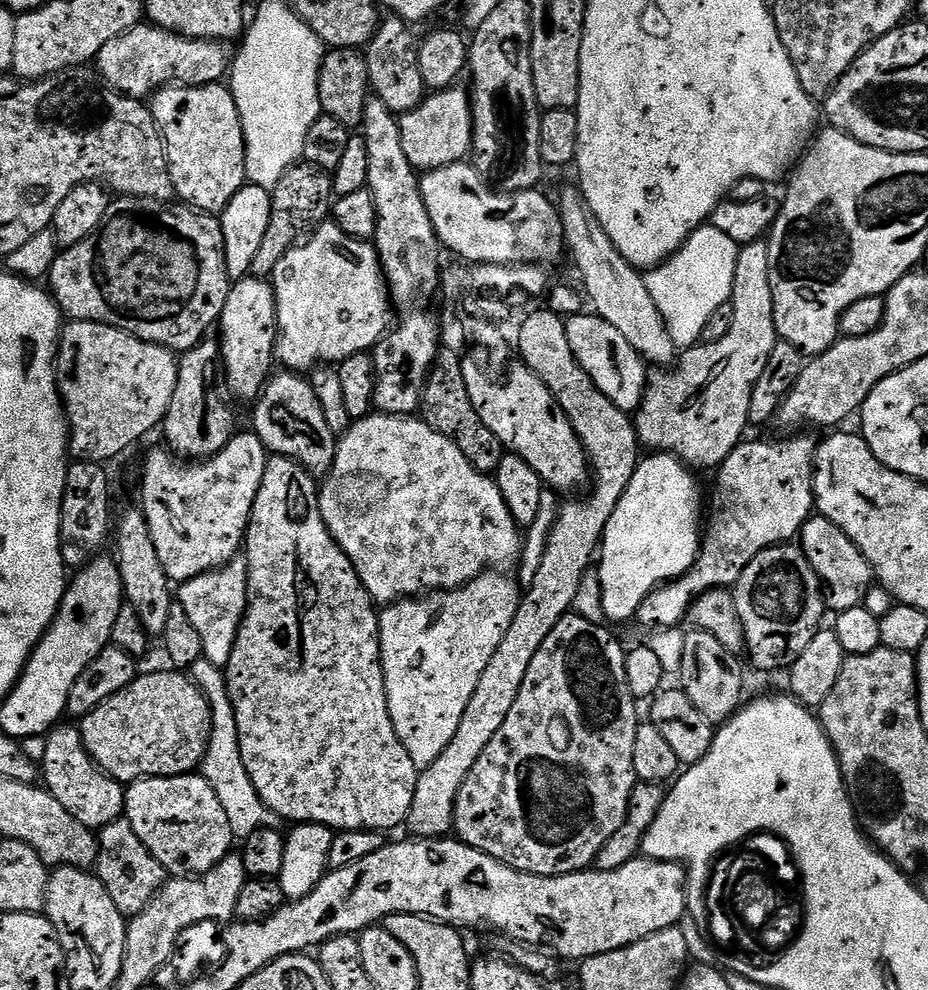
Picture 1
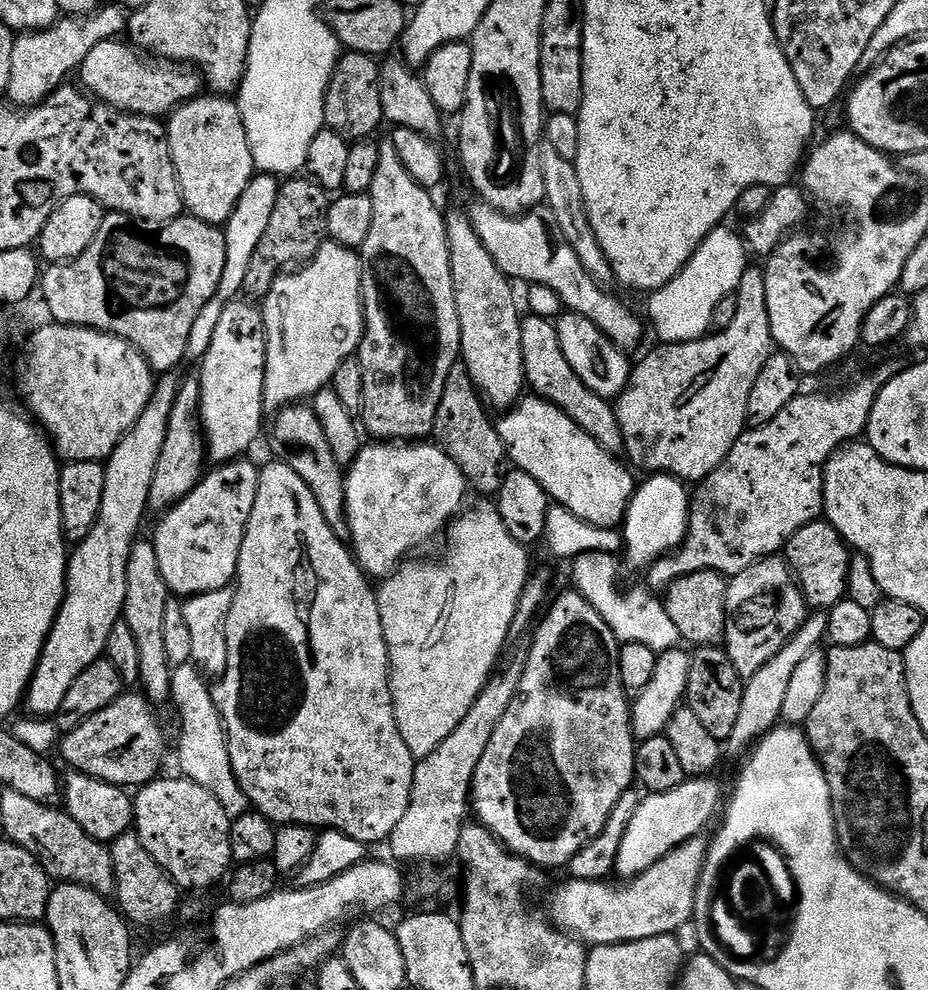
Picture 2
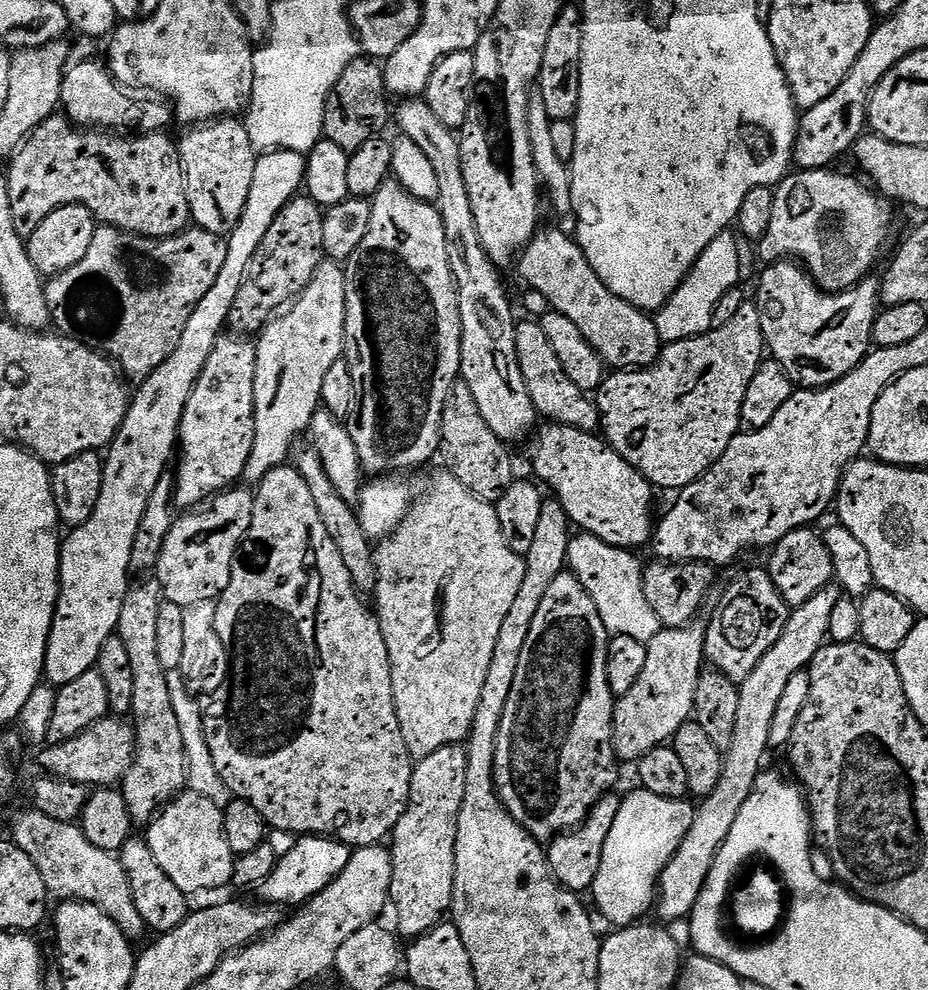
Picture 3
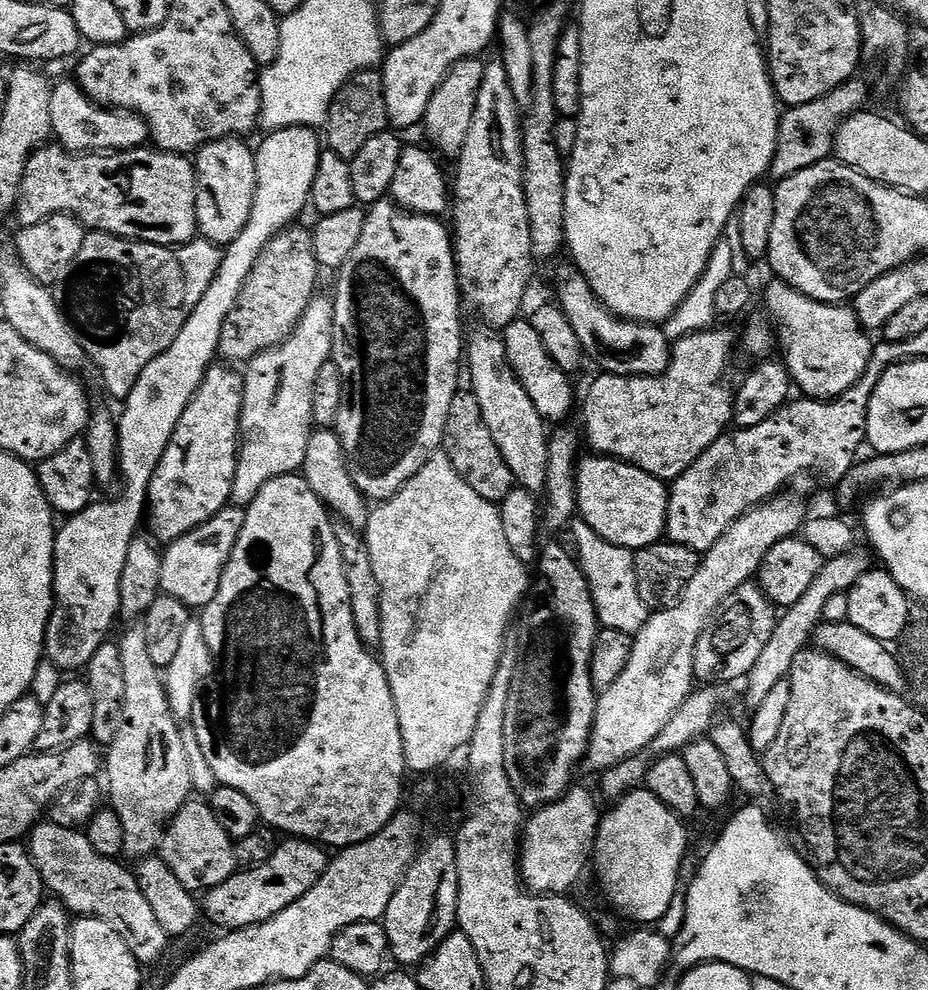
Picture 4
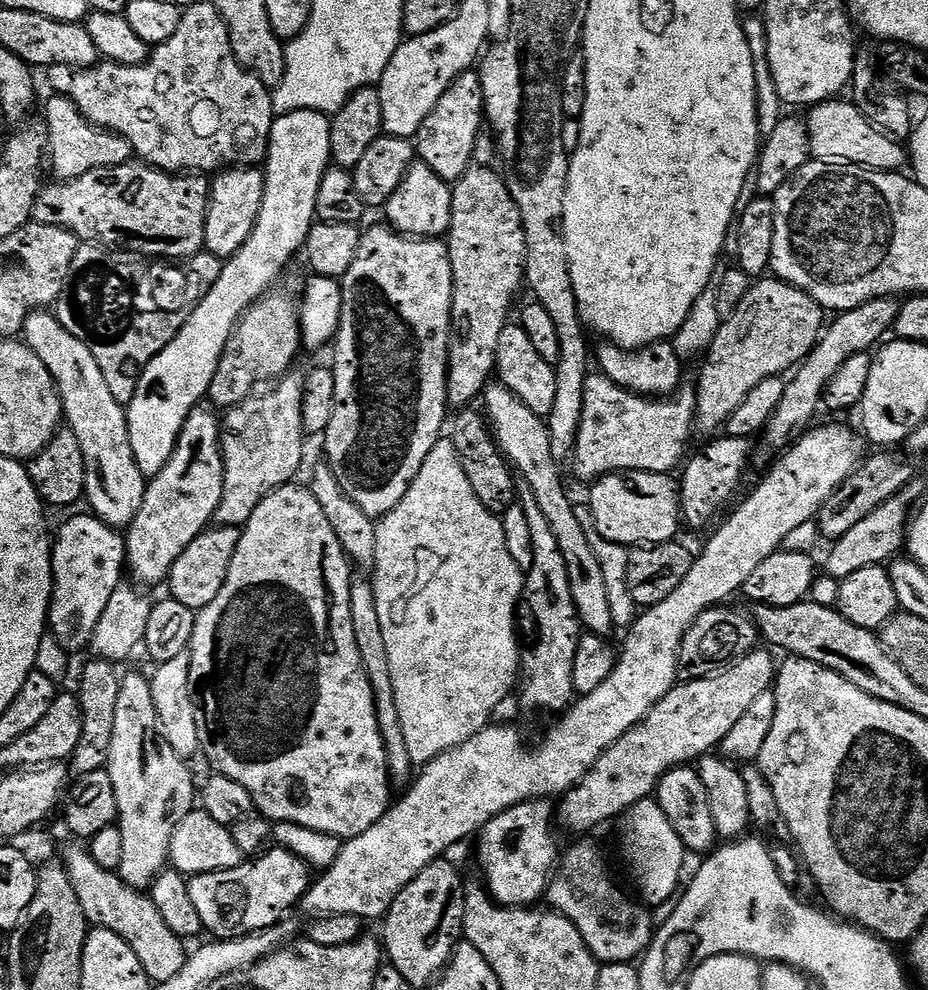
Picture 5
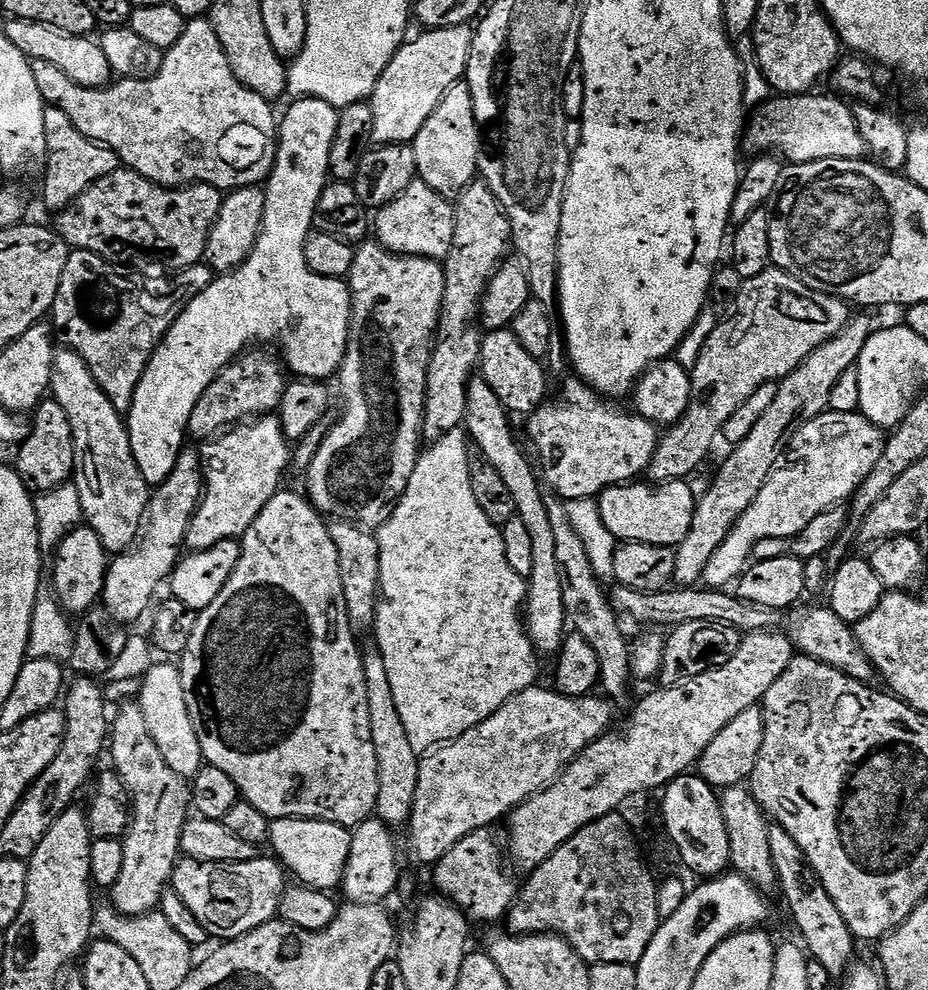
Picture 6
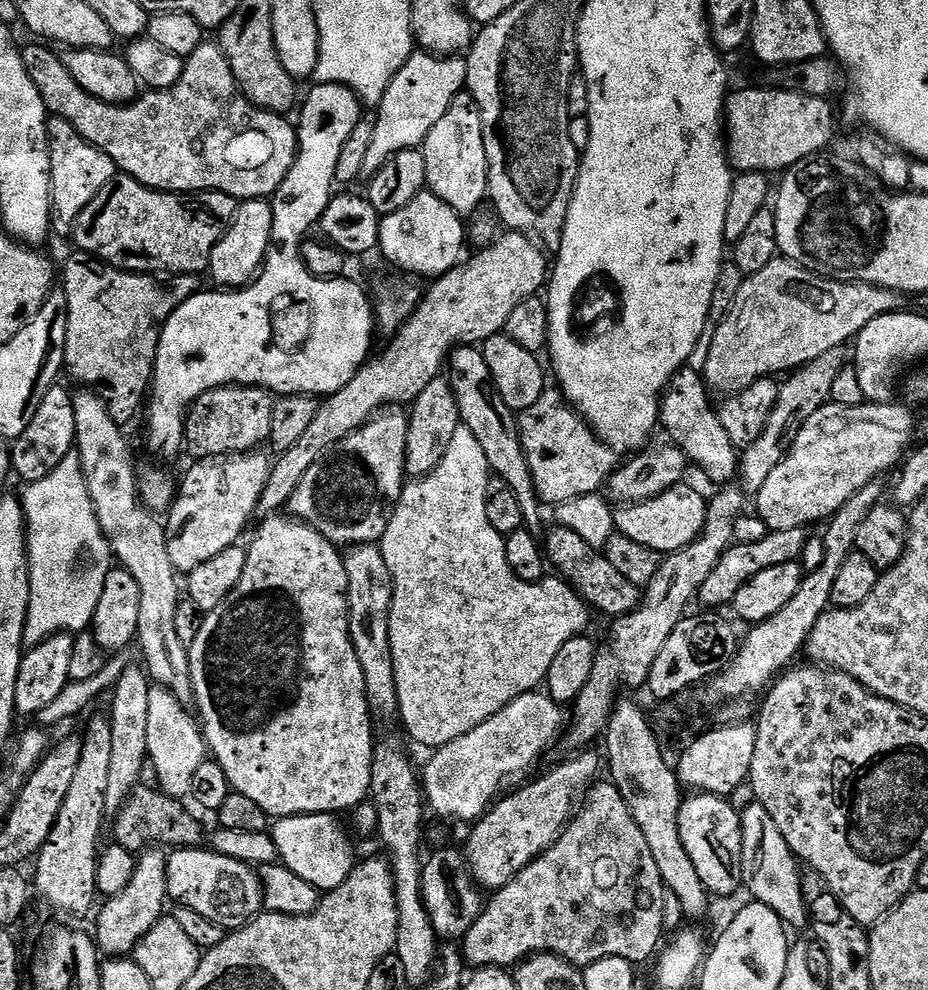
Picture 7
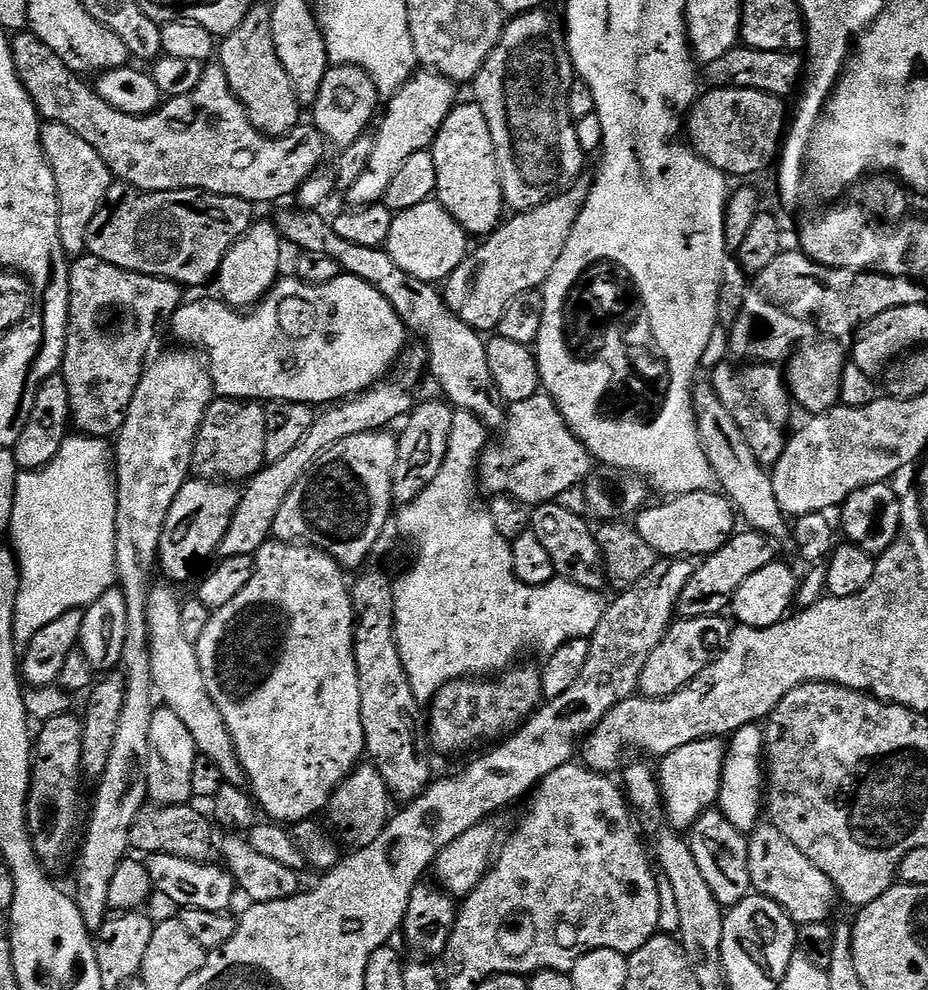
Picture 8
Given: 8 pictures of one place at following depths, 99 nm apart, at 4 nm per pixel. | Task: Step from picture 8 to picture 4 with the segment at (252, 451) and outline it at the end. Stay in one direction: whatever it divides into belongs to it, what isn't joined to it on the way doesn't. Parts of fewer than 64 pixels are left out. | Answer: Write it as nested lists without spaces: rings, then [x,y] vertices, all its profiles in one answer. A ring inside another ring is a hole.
[[[300,227],[280,229],[280,233],[260,252],[250,274],[241,284],[234,310],[230,310],[226,322],[222,322],[219,355],[225,356],[225,361],[247,362],[260,352],[269,352],[284,343],[300,324],[312,297],[317,295],[316,279],[322,275],[322,269],[314,254],[311,231]]]

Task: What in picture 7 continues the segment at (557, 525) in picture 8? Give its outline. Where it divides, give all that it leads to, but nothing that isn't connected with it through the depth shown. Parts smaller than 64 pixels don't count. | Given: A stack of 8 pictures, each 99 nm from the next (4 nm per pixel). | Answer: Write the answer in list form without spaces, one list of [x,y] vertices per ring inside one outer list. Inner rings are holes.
[[[552,526],[548,537],[543,537],[542,547],[547,563],[556,567],[555,575],[568,583],[589,609],[597,608],[607,618],[615,618],[630,614],[639,606],[642,599],[641,585],[629,582],[619,570],[614,570],[614,566],[610,566],[610,562],[604,557],[603,551],[590,546],[574,530]]]

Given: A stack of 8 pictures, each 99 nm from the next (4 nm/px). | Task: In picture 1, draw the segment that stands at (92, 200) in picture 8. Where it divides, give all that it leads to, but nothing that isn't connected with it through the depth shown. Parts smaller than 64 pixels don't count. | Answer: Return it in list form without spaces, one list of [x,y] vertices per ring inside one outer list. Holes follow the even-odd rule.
[[[141,22],[126,34],[113,38],[98,50],[94,61],[95,71],[101,81],[124,96],[144,100],[162,88],[179,85],[197,88],[221,83],[230,72],[230,52],[218,40],[195,40],[177,36],[151,22]]]

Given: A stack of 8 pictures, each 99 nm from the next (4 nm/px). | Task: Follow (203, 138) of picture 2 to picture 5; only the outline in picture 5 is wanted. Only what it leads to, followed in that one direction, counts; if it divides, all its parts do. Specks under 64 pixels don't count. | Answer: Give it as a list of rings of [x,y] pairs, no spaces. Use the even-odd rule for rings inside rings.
[[[228,166],[211,181],[204,231],[204,248],[207,255],[221,258],[233,256],[252,237],[258,214],[262,210],[263,197],[264,173],[256,166]]]

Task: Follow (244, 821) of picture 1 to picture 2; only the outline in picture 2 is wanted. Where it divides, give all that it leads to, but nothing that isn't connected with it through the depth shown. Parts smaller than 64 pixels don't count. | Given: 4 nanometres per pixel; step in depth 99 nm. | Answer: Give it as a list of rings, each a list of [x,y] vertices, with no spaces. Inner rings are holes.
[[[189,662],[178,664],[172,670],[171,703],[176,703],[176,712],[180,715],[180,772],[183,779],[210,790],[214,798],[226,810],[229,818],[235,818],[249,811],[250,805],[242,786],[228,765],[228,743],[224,733],[224,720],[212,700],[212,688],[199,668]]]

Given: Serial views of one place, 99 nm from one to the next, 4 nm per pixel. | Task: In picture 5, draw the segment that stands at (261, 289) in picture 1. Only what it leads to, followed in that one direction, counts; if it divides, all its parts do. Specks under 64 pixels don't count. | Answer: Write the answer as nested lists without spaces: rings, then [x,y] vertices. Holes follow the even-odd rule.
[[[197,406],[186,418],[170,462],[166,462],[160,473],[147,481],[142,510],[138,510],[134,522],[126,529],[126,568],[131,579],[141,585],[163,585],[167,581],[174,562],[182,558],[182,550],[186,550],[186,546],[190,546],[190,542],[194,542],[194,538],[202,535],[213,523],[222,502],[222,420],[211,407],[204,407]]]

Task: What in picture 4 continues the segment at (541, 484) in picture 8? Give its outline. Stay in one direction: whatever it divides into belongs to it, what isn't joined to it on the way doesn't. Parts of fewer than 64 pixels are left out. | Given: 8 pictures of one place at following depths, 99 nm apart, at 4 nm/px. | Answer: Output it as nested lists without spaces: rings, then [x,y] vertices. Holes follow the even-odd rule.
[[[716,326],[706,332],[696,332],[692,336],[683,336],[681,340],[675,341],[671,345],[672,357],[670,358],[670,366],[660,376],[610,376],[607,374],[597,375],[597,380],[588,388],[588,393],[582,396],[582,404],[584,400],[584,428],[586,433],[586,444],[588,444],[593,453],[601,456],[611,456],[613,460],[624,460],[628,464],[632,464],[635,468],[646,470],[646,474],[650,474],[654,478],[665,482],[677,480],[682,474],[686,474],[686,470],[690,470],[690,466],[694,466],[694,462],[698,462],[698,458],[702,458],[702,454],[706,450],[710,450],[710,446],[714,446],[714,442],[722,435],[729,431],[732,424],[732,401],[734,399],[733,389],[728,389],[728,384],[724,379],[728,376],[728,363],[732,360],[732,347],[738,344],[738,336],[728,329],[728,326]]]

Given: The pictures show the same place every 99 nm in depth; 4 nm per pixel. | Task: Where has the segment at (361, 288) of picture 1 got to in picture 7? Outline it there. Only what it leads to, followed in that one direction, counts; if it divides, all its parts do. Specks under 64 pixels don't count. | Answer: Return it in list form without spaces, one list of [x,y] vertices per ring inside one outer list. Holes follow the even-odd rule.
[[[263,451],[241,452],[235,456],[210,456],[195,461],[196,465],[189,470],[178,484],[176,499],[166,516],[166,531],[168,533],[168,549],[170,562],[177,573],[187,574],[198,570],[202,562],[210,562],[222,554],[222,550],[233,547],[236,540],[248,528],[252,515],[257,515],[262,498],[262,490],[266,490],[266,478],[270,474],[273,461],[263,456]]]

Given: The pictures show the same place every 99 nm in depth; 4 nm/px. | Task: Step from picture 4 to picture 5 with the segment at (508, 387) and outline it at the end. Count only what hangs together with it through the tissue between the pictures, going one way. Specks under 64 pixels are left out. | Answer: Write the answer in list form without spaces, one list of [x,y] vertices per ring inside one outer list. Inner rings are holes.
[[[499,382],[489,383],[482,393],[482,404],[483,400],[483,411],[486,413],[492,435],[495,436],[500,451],[504,453],[504,459],[512,465],[522,483],[530,486],[530,494],[534,494],[534,499],[538,501],[538,510],[542,510],[546,522],[550,522],[554,538],[558,538],[558,550],[562,550],[562,559],[566,562],[570,594],[574,598],[581,625],[594,634],[611,637],[616,624],[611,617],[602,567],[578,522],[576,504],[564,489],[564,480],[560,477],[561,465],[556,463],[554,454],[550,451],[550,434],[545,417],[534,414],[534,410],[530,410],[530,406],[522,402],[522,398],[518,398],[507,386]]]

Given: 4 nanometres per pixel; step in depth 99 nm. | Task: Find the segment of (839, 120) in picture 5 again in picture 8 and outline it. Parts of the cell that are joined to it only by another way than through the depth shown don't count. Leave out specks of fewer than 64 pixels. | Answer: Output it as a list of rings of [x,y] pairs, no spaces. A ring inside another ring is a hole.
[[[708,88],[692,105],[686,117],[686,140],[693,151],[710,166],[714,166],[729,178],[752,176],[763,168],[773,167],[782,151],[782,141],[790,124],[790,108],[781,97],[766,94],[762,90],[742,90],[741,88]]]

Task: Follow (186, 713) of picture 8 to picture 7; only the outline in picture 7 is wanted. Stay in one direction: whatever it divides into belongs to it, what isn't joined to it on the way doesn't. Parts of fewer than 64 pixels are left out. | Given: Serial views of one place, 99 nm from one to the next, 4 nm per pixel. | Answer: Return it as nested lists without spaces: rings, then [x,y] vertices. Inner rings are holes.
[[[80,390],[73,395],[76,447],[82,462],[82,474],[94,502],[94,514],[100,529],[112,548],[112,555],[128,569],[138,582],[141,602],[138,605],[138,648],[144,655],[143,667],[153,685],[169,688],[184,705],[193,703],[192,675],[188,648],[178,639],[174,617],[182,599],[182,580],[170,562],[168,533],[158,521],[157,513],[149,512],[140,501],[140,480],[132,461],[132,448],[124,437],[125,429],[114,422],[108,407],[95,392]]]

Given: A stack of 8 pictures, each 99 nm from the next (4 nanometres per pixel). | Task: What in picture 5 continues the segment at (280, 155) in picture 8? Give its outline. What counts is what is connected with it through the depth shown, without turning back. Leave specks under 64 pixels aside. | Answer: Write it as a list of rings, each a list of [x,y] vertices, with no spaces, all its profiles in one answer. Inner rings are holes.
[[[193,2],[189,8],[183,9],[178,30],[174,30],[171,38],[166,38],[166,42],[155,45],[151,49],[148,61],[145,64],[126,66],[125,64],[113,64],[111,62],[97,62],[91,68],[75,68],[74,66],[62,66],[55,64],[46,70],[48,84],[52,87],[51,91],[58,96],[70,98],[74,106],[97,128],[105,128],[107,132],[114,132],[117,136],[126,138],[130,142],[133,153],[143,163],[152,165],[153,168],[160,168],[164,172],[173,174],[216,174],[225,166],[260,166],[267,161],[268,143],[272,133],[272,121],[274,113],[272,110],[272,92],[269,85],[259,80],[254,73],[241,66],[238,58],[234,58],[234,50],[230,46],[230,34],[222,14],[217,10],[215,3],[200,4]]]

